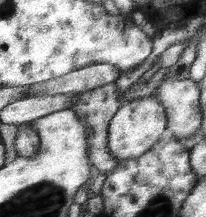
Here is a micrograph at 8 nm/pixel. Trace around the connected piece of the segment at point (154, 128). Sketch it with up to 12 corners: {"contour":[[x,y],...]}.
{"contour":[[161,98],[125,104],[111,122],[120,162],[144,156],[169,129]]}

